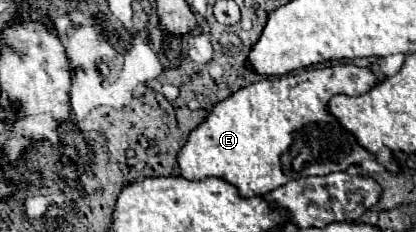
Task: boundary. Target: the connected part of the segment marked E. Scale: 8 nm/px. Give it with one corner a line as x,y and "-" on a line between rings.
339,64
329,68
307,68
281,78
269,78
255,82
247,88
237,90
227,100
219,102
203,124
199,124
191,134
189,142
179,150
177,162
181,176
187,180
205,180
209,176
225,178
231,182
243,198
265,196
269,190
285,186
293,178
325,176
331,172
345,172
353,164
359,166
363,160
373,160
355,138
345,130
333,114
327,110
329,98
335,94
365,94
379,84
377,74
371,68
361,68
355,64

